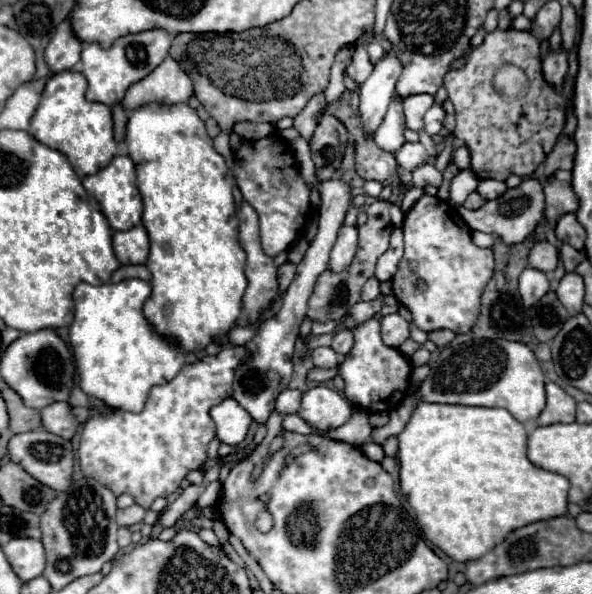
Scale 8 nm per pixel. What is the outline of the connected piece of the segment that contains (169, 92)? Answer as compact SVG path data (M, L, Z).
M167 57L151 75L129 87L121 107L125 111L135 111L143 105L159 103L159 105L177 105L187 103L193 95L191 79L185 71L181 71L179 63Z

